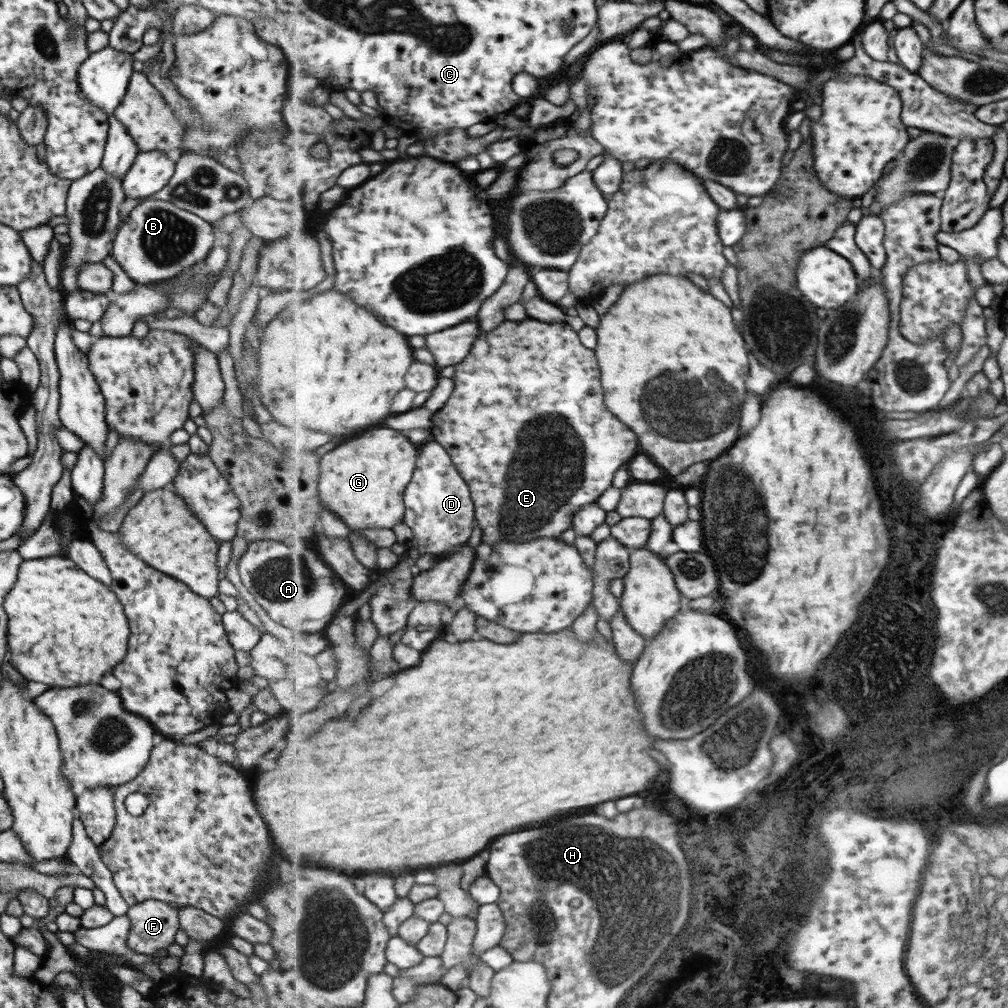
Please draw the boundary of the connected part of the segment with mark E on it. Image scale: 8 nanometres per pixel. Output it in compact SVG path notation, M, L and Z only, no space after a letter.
M525 319L521 322L503 321L495 330L483 331L474 342L471 352L463 362L454 365L455 390L447 404L433 415L430 428L435 441L440 442L452 456L455 466L469 485L476 508L476 521L482 528L482 540L489 546L507 542L529 542L536 538L558 539L564 530L574 525L575 514L591 503L597 503L600 496L614 484L615 473L623 464L641 451L638 434L615 416L606 405L605 389L602 385L602 371L596 350L586 347L578 332L567 322L543 322Z

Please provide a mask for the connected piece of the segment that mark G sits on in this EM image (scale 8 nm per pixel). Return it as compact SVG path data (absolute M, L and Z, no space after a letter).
M375 428L351 437L345 444L339 444L339 448L321 456L319 490L323 505L354 530L391 529L404 523L406 490L418 468L420 449L421 446L403 436L400 430L391 428Z

